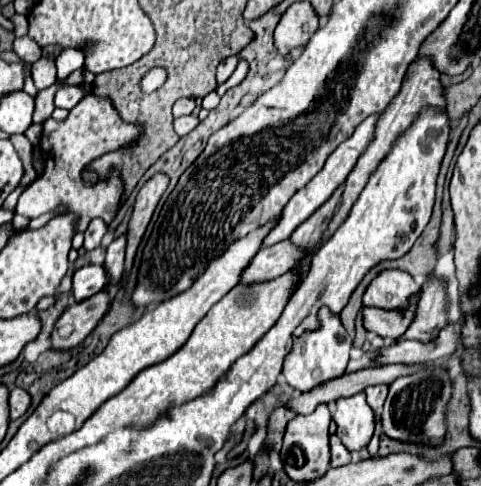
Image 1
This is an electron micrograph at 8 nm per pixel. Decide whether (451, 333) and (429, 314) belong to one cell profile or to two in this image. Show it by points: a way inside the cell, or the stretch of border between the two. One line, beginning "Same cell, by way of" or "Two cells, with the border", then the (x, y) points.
Two cells, with the border (401, 340), (430, 341), (438, 335), (441, 327), (444, 327), (449, 321)

